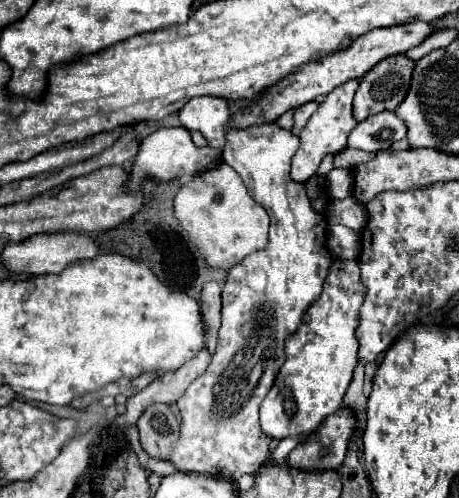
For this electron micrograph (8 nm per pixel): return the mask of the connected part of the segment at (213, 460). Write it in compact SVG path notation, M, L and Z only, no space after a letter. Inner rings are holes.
M265 122L249 128L231 128L227 132L227 144L223 148L223 160L243 178L249 194L259 202L269 218L269 248L245 256L235 268L229 270L229 276L223 286L223 322L219 328L217 352L207 366L207 370L191 382L187 392L179 398L181 414L181 440L175 444L169 460L183 472L199 472L237 480L241 474L255 472L269 458L269 436L263 436L259 428L259 404L273 386L275 376L279 374L285 362L285 340L295 334L303 324L307 308L319 298L323 282L331 266L331 254L327 250L327 220L321 212L313 212L311 200L307 198L305 184L289 178L291 158L299 150L299 136L291 130L277 126L275 122ZM231 376L235 378L235 394L231 396Z

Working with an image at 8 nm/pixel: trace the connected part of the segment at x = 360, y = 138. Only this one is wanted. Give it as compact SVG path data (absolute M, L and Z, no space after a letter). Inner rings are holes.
M381 112L359 122L349 134L349 148L357 150L387 150L393 142L405 138L405 124L393 112Z

